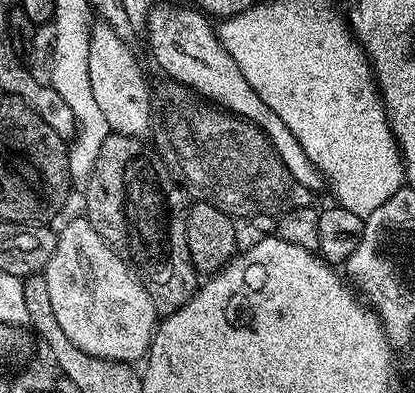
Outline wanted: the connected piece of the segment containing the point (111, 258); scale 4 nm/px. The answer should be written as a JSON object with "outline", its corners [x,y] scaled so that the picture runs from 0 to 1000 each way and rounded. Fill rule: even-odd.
{"outline":[[[205,552],[173,557],[152,585],[137,588],[137,598],[135,641],[125,641],[106,695],[125,761],[125,794],[135,794],[135,817],[145,835],[154,835],[154,855],[164,855],[164,865],[173,865],[183,885],[234,911],[272,921],[340,924],[361,888],[376,822],[386,809],[366,774],[366,753],[357,753],[357,743],[320,687],[304,674],[292,646],[251,613],[241,590],[231,590],[231,580],[222,580],[222,570]]]}

